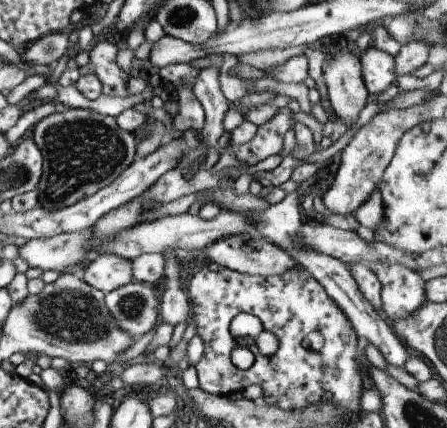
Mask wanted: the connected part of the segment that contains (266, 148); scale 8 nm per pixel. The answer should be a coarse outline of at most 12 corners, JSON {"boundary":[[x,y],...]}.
{"boundary":[[289,108],[258,127],[243,144],[230,143],[247,166],[280,154],[291,124]]}

